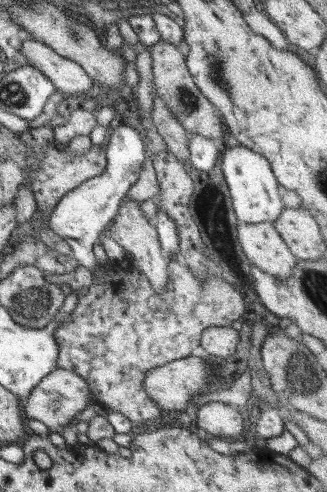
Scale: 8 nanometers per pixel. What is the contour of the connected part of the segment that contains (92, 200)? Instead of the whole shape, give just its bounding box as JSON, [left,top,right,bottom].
[48,125,146,270]

